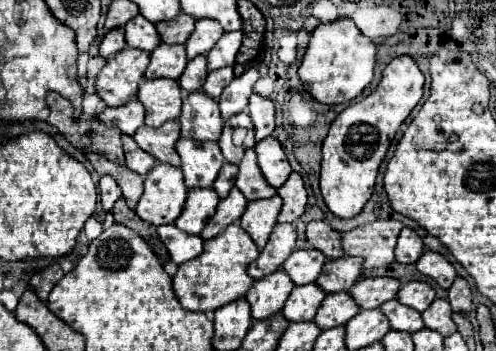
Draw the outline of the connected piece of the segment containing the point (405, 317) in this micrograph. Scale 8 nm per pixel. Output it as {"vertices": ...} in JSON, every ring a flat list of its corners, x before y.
{"vertices":[[389,300,385,304,381,304,381,312,385,314,385,318,389,320,391,330,401,330,401,332,419,332,423,328,423,318,419,312,415,312,409,306,403,306,397,300]]}

